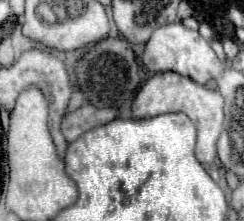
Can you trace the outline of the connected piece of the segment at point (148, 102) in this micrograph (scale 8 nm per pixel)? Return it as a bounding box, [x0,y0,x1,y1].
[132,71,224,165]

